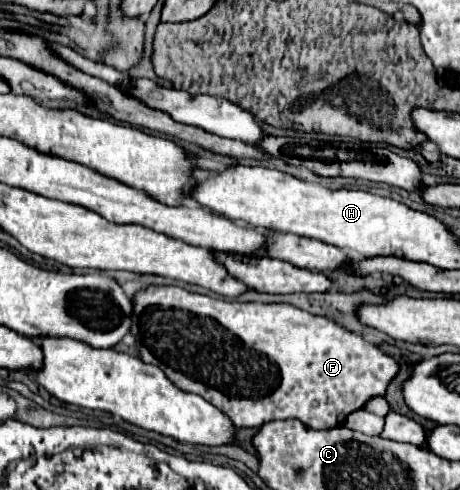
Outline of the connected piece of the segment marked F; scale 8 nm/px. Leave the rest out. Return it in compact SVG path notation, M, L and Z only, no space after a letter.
M151 286L147 290L141 290L135 300L133 300L133 314L131 314L131 334L139 340L141 344L141 360L153 366L159 366L167 378L179 386L181 390L193 392L203 396L207 402L211 402L213 406L217 406L219 410L223 410L237 428L259 428L267 422L273 420L287 420L287 418L297 418L301 420L305 426L315 428L315 430L325 430L325 428L335 428L341 426L345 422L345 418L355 412L365 408L365 404L375 398L375 396L385 396L385 390L389 386L389 382L399 374L399 362L393 360L391 356L387 356L379 346L367 342L361 334L349 332L343 326L339 326L337 322L323 318L323 316L313 316L307 314L291 304L257 304L257 302L229 302L223 298L209 298L203 294L193 294L187 292L179 286Z

